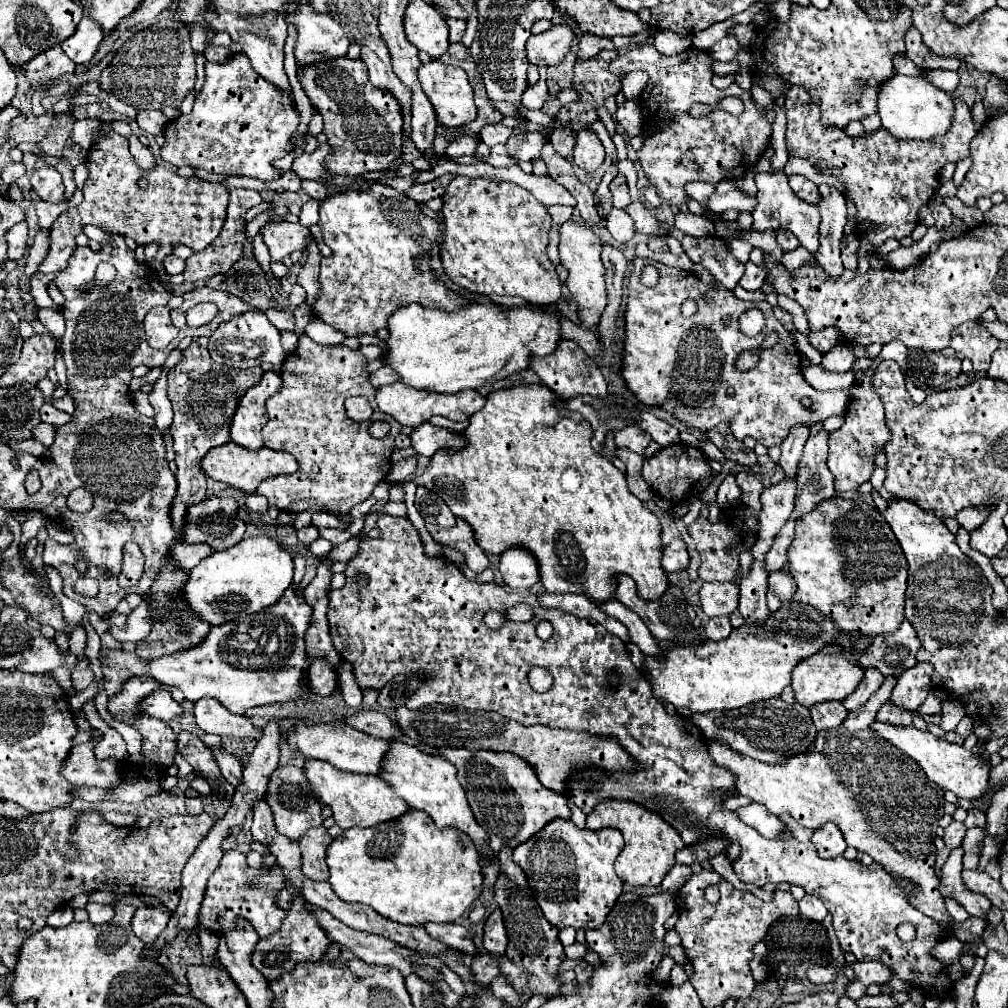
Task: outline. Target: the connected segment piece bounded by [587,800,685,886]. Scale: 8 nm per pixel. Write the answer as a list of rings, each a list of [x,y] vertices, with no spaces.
[[[629,800],[599,802],[597,808],[593,808],[593,812],[587,816],[587,828],[591,830],[617,828],[623,832],[625,846],[615,860],[615,872],[623,882],[633,884],[633,886],[659,886],[663,876],[675,864],[673,860],[675,852],[685,846],[677,830],[673,830],[673,826],[669,826],[659,814]]]

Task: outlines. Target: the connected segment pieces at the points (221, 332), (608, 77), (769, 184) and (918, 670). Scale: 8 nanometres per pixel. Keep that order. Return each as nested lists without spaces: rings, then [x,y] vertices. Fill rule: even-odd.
[[[261,310],[243,312],[241,316],[235,316],[233,320],[221,324],[209,338],[209,354],[215,362],[227,364],[231,368],[253,368],[261,366],[263,362],[277,366],[285,360],[285,350],[279,342],[279,330],[267,320],[265,312]]]
[[[599,58],[577,60],[573,66],[573,88],[581,92],[581,90],[587,90],[587,86],[589,86],[589,94],[593,94],[598,102],[597,112],[600,120],[608,134],[614,134],[616,126],[613,116],[608,113],[603,100],[607,96],[615,96],[617,92],[621,92],[621,80],[617,80],[617,76],[613,76],[607,70],[605,60],[599,60]]]
[[[769,170],[769,172],[755,172],[755,184],[757,184],[757,196],[759,196],[759,204],[753,210],[753,230],[777,230],[777,228],[787,228],[791,230],[803,248],[807,248],[809,252],[817,252],[819,250],[819,210],[815,204],[809,204],[805,200],[801,200],[797,194],[791,192],[789,186],[789,178],[783,170]]]
[[[917,662],[913,668],[905,670],[891,692],[891,702],[909,710],[917,710],[925,698],[931,694],[931,674],[933,666],[927,662]]]

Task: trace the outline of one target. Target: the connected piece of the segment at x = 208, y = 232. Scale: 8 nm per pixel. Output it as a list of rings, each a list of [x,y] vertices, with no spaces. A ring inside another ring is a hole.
[[[101,120],[93,132],[93,144],[89,148],[85,166],[89,170],[89,178],[83,186],[83,202],[77,208],[63,212],[53,222],[51,248],[47,258],[39,264],[41,274],[59,272],[65,268],[71,252],[75,250],[75,236],[85,224],[131,236],[143,246],[149,242],[161,242],[161,248],[151,262],[153,268],[163,264],[163,258],[173,252],[177,242],[189,246],[193,252],[205,250],[223,228],[227,218],[229,190],[221,182],[207,182],[197,176],[183,178],[173,170],[165,170],[163,166],[157,166],[153,172],[143,172],[129,152],[129,138],[117,134],[111,122]],[[143,176],[147,178],[147,186],[139,188],[137,182]]]

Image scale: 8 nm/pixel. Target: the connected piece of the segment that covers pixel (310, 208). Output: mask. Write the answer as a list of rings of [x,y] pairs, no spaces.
[[[309,200],[307,204],[301,206],[301,214],[299,214],[299,222],[305,228],[311,228],[319,222],[319,202],[317,200]]]

